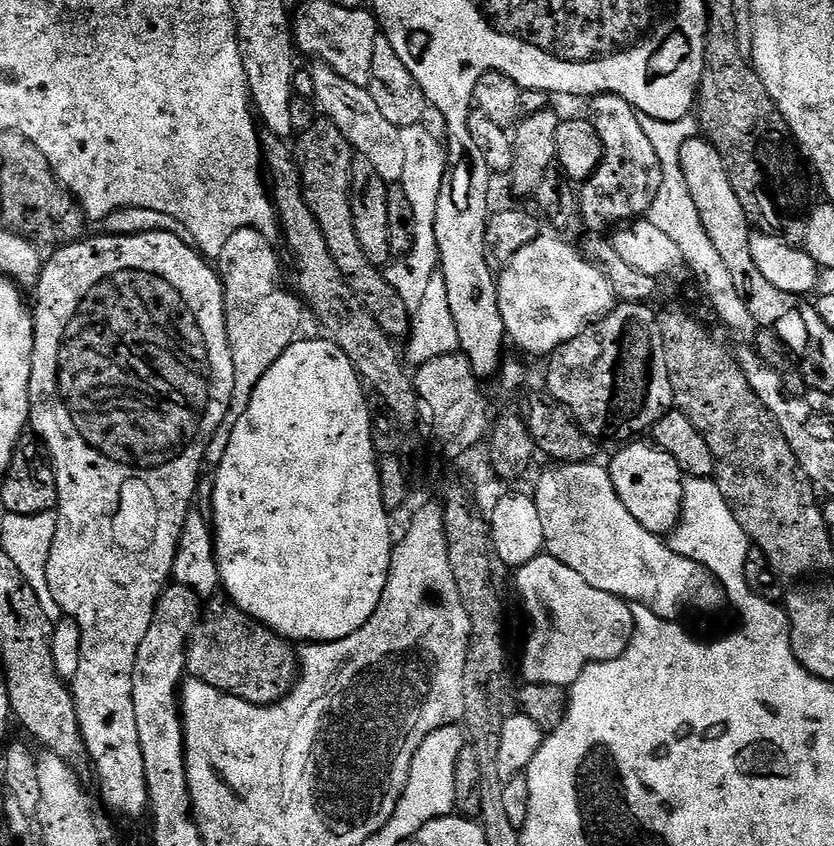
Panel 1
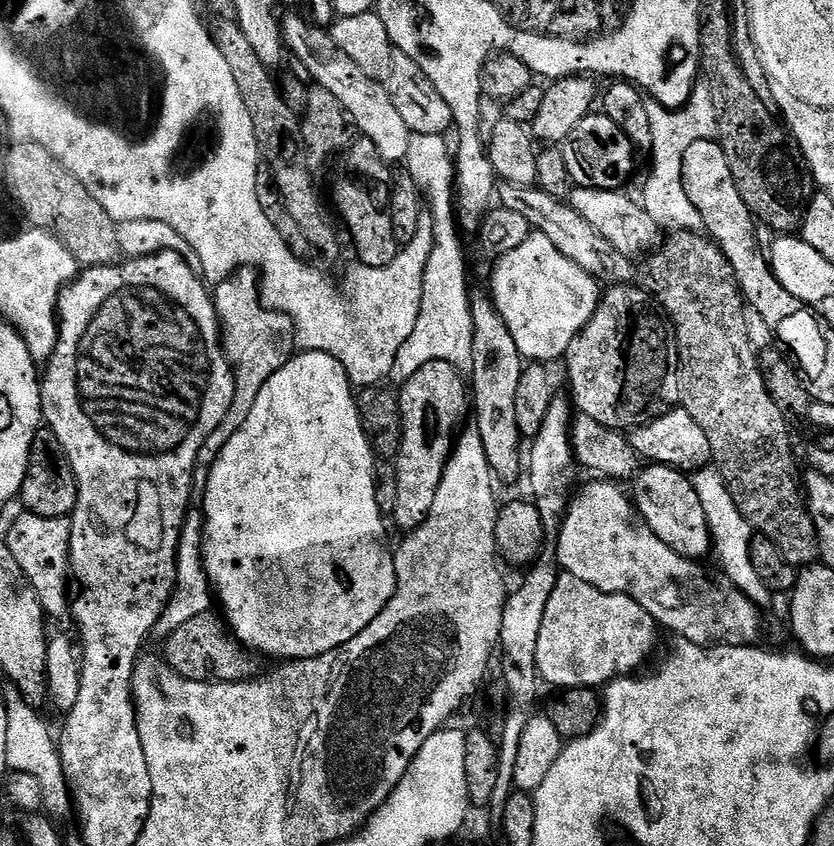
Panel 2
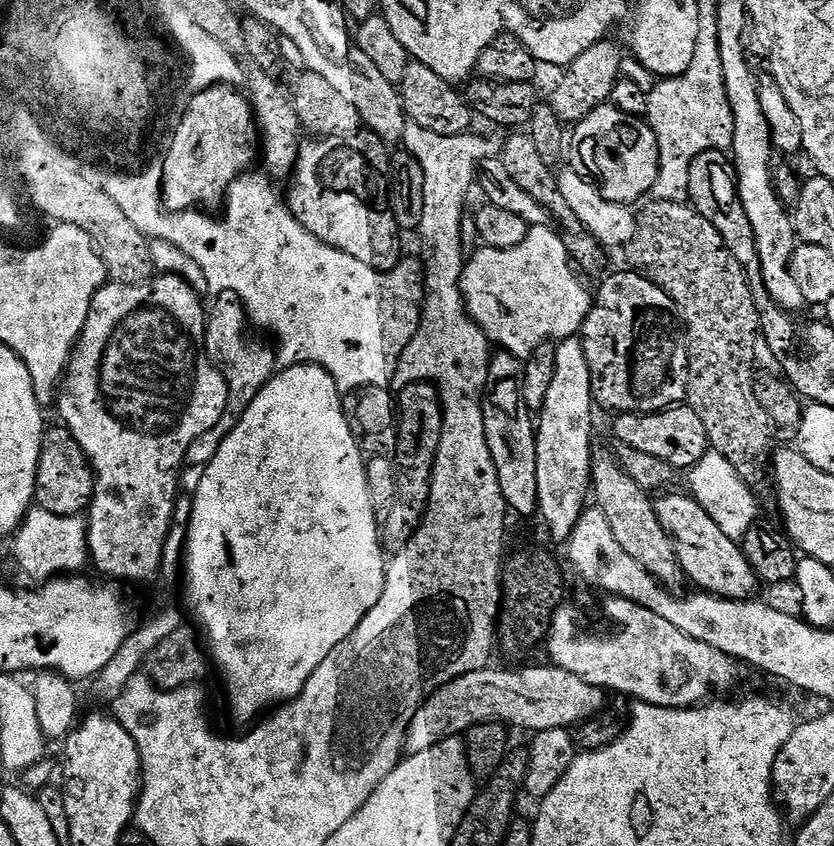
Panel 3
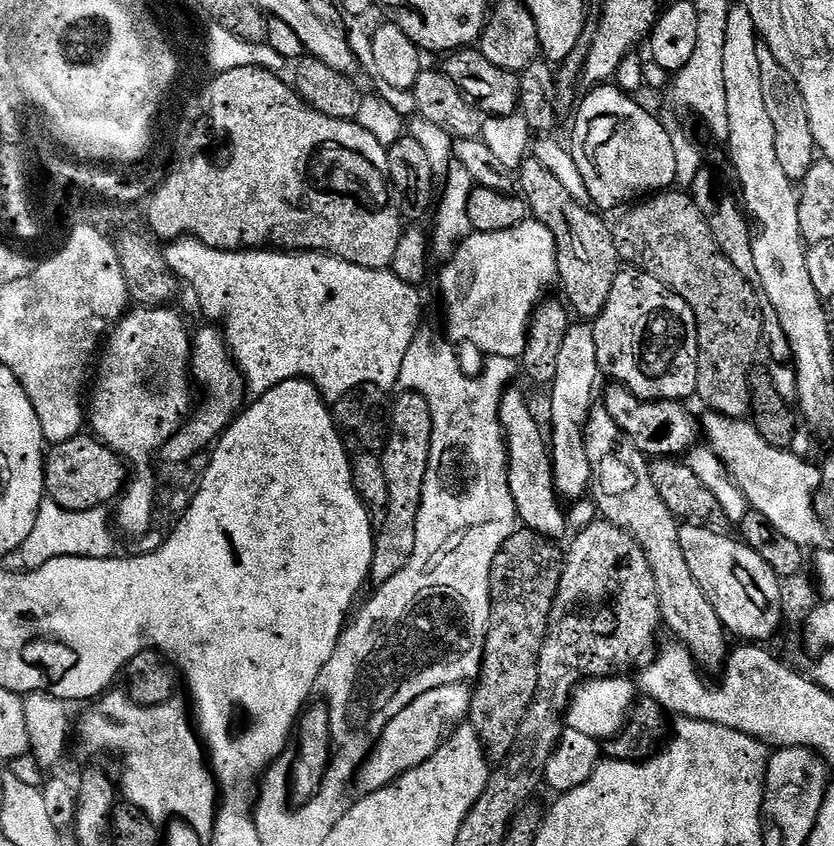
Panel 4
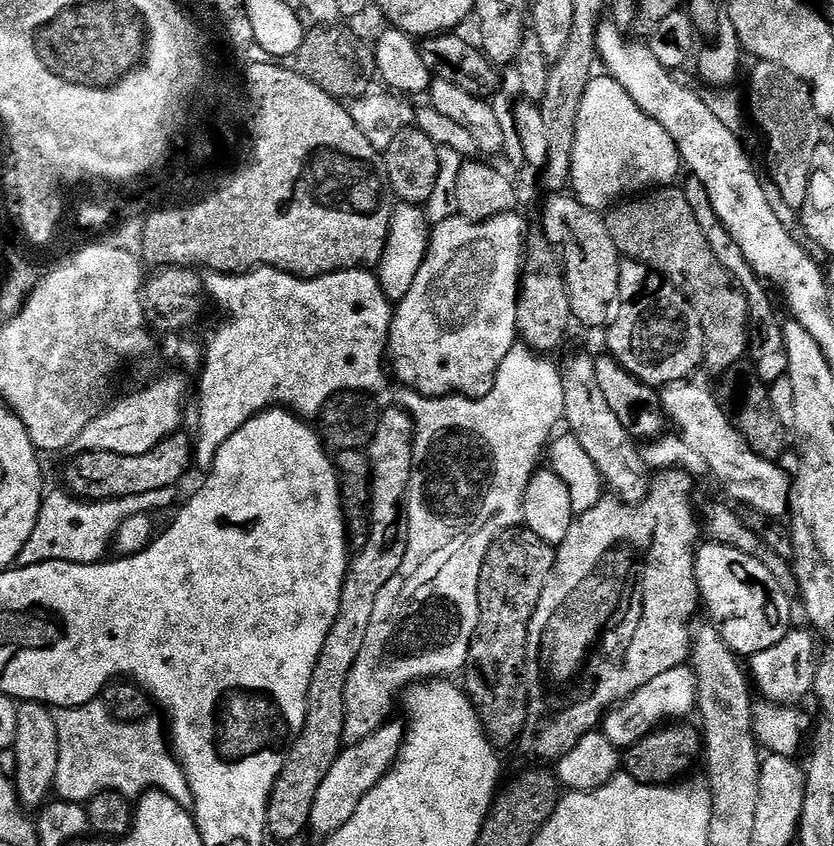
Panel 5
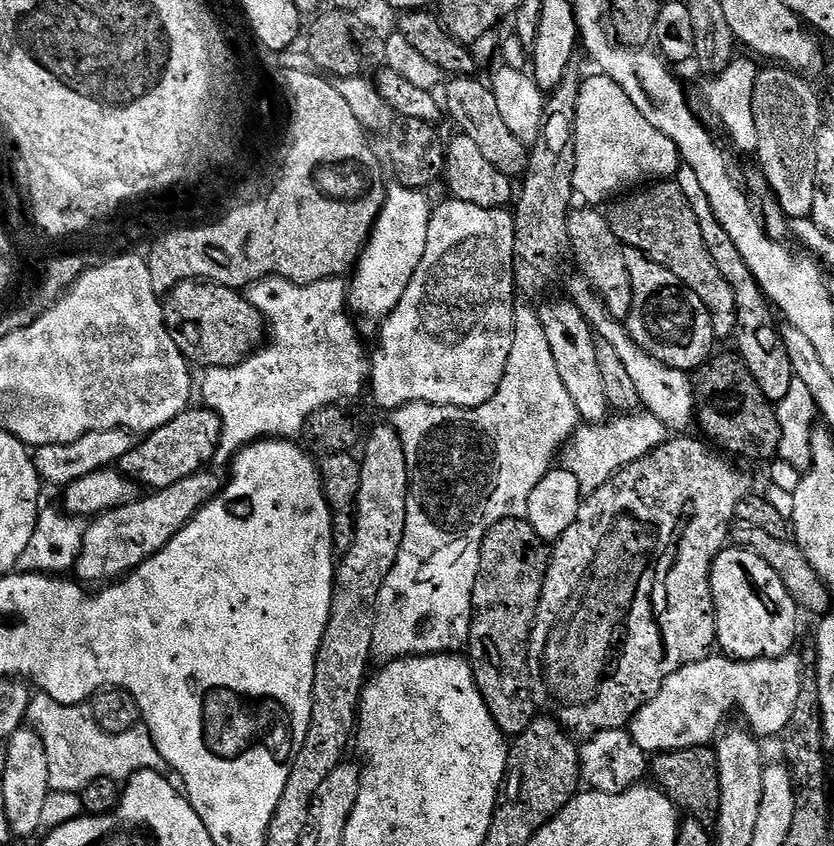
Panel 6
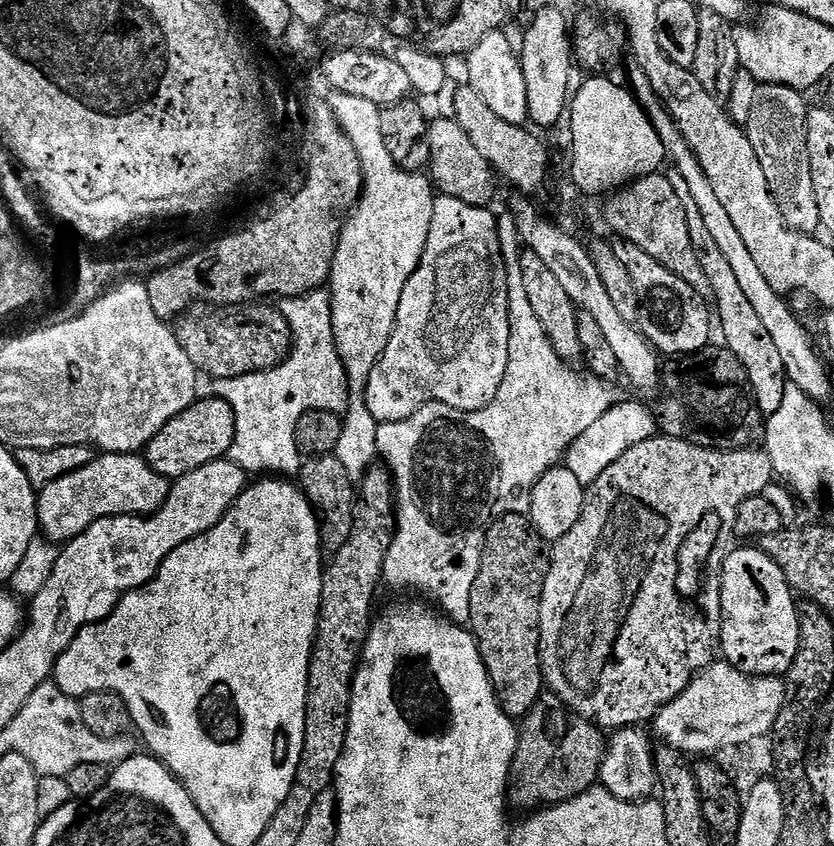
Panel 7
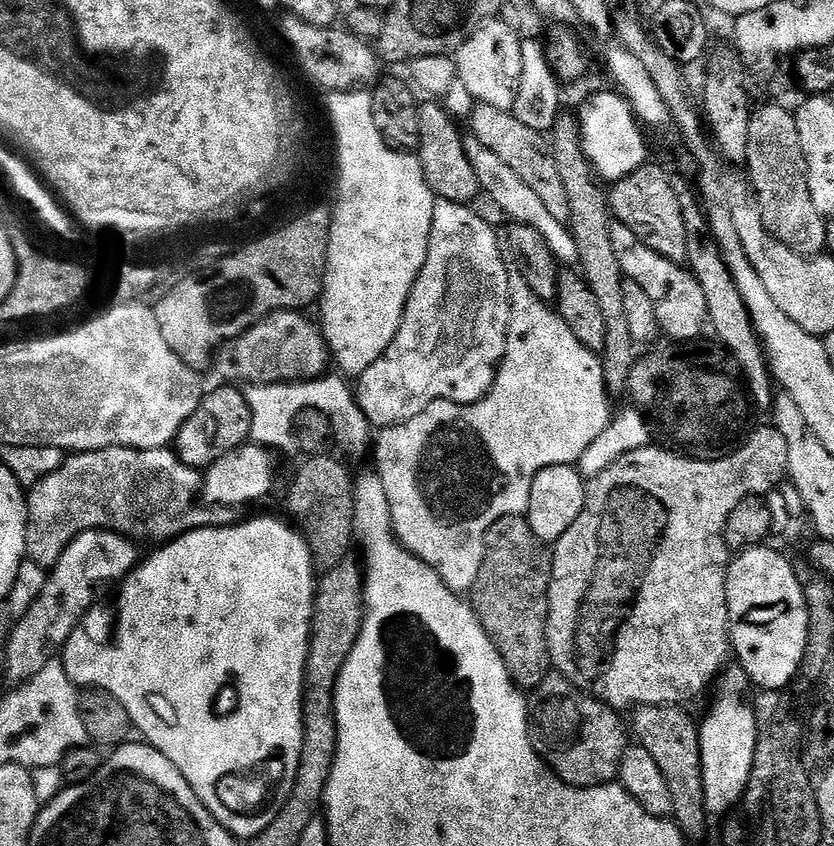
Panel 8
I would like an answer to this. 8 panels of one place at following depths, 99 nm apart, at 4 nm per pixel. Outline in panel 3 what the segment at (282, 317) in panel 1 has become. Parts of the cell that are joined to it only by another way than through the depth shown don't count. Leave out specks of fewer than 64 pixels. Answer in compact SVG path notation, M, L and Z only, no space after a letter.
M226 291L220 292L217 297L212 308L209 307L206 316L205 343L207 351L214 354L215 363L224 373L224 381L228 387L228 401L219 423L213 425L210 430L206 430L206 434L202 434L192 444L186 457L189 465L192 463L203 466L212 461L214 454L218 454L218 446L222 446L230 430L238 426L250 402L254 402L256 395L267 386L278 368L275 351L269 345L267 348L262 341L251 336L249 330L246 329L246 326L248 327L247 312L237 295L232 291Z

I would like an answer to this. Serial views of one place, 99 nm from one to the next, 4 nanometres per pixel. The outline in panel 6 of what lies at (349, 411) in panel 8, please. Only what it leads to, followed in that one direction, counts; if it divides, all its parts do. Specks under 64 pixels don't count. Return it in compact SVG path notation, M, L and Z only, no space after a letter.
M270 276L253 284L247 289L246 295L270 325L266 343L234 368L207 369L203 373L204 381L198 384L199 395L200 392L204 395L203 407L216 412L222 424L220 441L211 462L211 467L216 470L227 469L246 444L283 437L284 403L325 408L331 404L352 402L348 400L354 399L363 388L365 391L370 380L370 352L364 349L352 325L354 316L348 307L348 288L343 279L295 284L280 276Z

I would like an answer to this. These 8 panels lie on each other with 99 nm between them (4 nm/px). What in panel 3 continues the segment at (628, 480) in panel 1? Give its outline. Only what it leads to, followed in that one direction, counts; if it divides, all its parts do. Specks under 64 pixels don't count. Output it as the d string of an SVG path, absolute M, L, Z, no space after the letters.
M671 492L657 495L654 503L662 526L676 545L676 557L685 577L693 580L701 592L727 600L753 599L757 595L758 577L744 557L743 547L737 541L726 538L726 534L722 534L722 526L718 526L718 522L714 522L714 518L710 518L710 514L706 514L706 510L691 495Z

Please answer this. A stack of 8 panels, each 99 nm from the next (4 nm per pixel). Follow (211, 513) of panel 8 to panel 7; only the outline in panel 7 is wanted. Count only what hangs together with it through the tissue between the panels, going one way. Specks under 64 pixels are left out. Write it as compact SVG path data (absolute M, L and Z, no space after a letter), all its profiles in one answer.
M106 452L82 466L82 470L74 470L74 474L66 474L39 489L38 528L53 542L67 542L107 516L151 516L166 502L169 487L166 477L153 470L143 455Z

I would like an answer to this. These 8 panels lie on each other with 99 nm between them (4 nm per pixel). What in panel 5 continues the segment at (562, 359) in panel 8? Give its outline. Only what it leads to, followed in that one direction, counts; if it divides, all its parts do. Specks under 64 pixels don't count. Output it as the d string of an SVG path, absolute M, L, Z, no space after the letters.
M517 342L506 354L502 366L496 375L494 386L490 394L478 396L471 400L469 396L453 394L451 396L421 396L420 393L410 388L401 387L400 393L394 400L395 407L404 408L412 416L416 423L414 434L414 446L412 447L412 473L410 474L410 486L408 487L408 545L406 546L406 558L402 558L402 566L398 566L398 574L382 586L382 594L374 602L374 614L370 617L370 627L366 629L366 642L362 642L362 654L358 654L358 662L350 670L350 678L346 682L344 691L344 719L345 741L355 742L374 734L382 725L389 723L392 707L397 707L402 693L409 686L417 685L429 680L452 678L455 674L463 673L470 654L472 639L478 626L480 617L480 603L478 602L478 582L482 574L482 562L490 550L490 546L496 541L496 537L502 535L508 528L514 528L524 524L524 495L530 478L537 472L536 459L545 455L550 441L553 439L556 427L561 427L564 420L564 377L561 369L551 364L547 355L541 355L534 349L530 349L523 342Z

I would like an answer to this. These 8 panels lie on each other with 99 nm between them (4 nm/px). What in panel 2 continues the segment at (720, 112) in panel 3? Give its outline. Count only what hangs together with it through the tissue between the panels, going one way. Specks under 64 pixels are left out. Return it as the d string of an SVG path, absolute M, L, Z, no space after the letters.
M700 84L693 89L687 103L679 109L671 111L651 98L645 99L644 105L651 130L652 172L640 194L641 204L661 231L701 233L705 229L704 223L701 214L686 195L684 179L681 177L682 162L686 150L690 150L695 142L716 140L720 135L719 112L712 95L705 85Z

